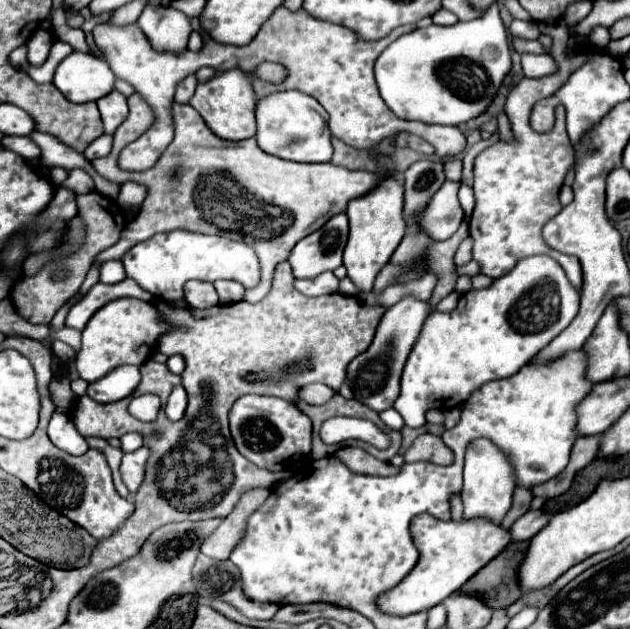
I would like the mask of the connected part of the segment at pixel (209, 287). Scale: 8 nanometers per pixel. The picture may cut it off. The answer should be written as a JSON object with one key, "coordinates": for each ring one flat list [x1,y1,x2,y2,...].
{"coordinates":[[187,281,187,285,185,285,185,301,191,307,205,309,205,307,217,305,219,297,217,297,217,291,215,291,213,283,207,283,207,281]]}

